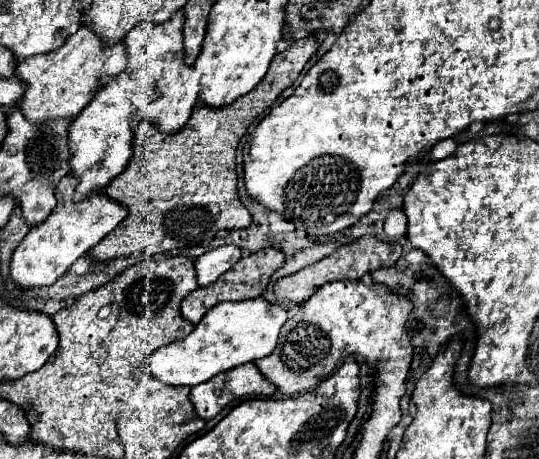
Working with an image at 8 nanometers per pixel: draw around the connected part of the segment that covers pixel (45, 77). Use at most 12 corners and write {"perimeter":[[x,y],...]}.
{"perimeter":[[82,25],[16,67],[30,121],[76,117],[102,75],[128,65],[124,43]]}

